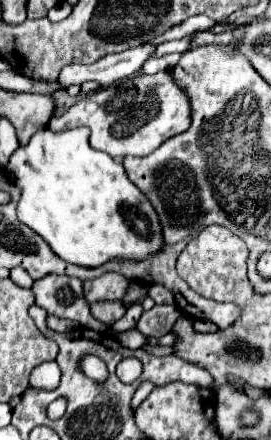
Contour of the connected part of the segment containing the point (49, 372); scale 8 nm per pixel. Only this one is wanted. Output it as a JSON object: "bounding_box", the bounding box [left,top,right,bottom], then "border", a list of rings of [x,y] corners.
{"bounding_box":[31,362,59,390],"border":[[[57,362],[41,364],[31,374],[31,386],[35,386],[35,388],[51,390],[51,388],[57,388],[57,384],[59,384],[59,366],[57,366]]]}

